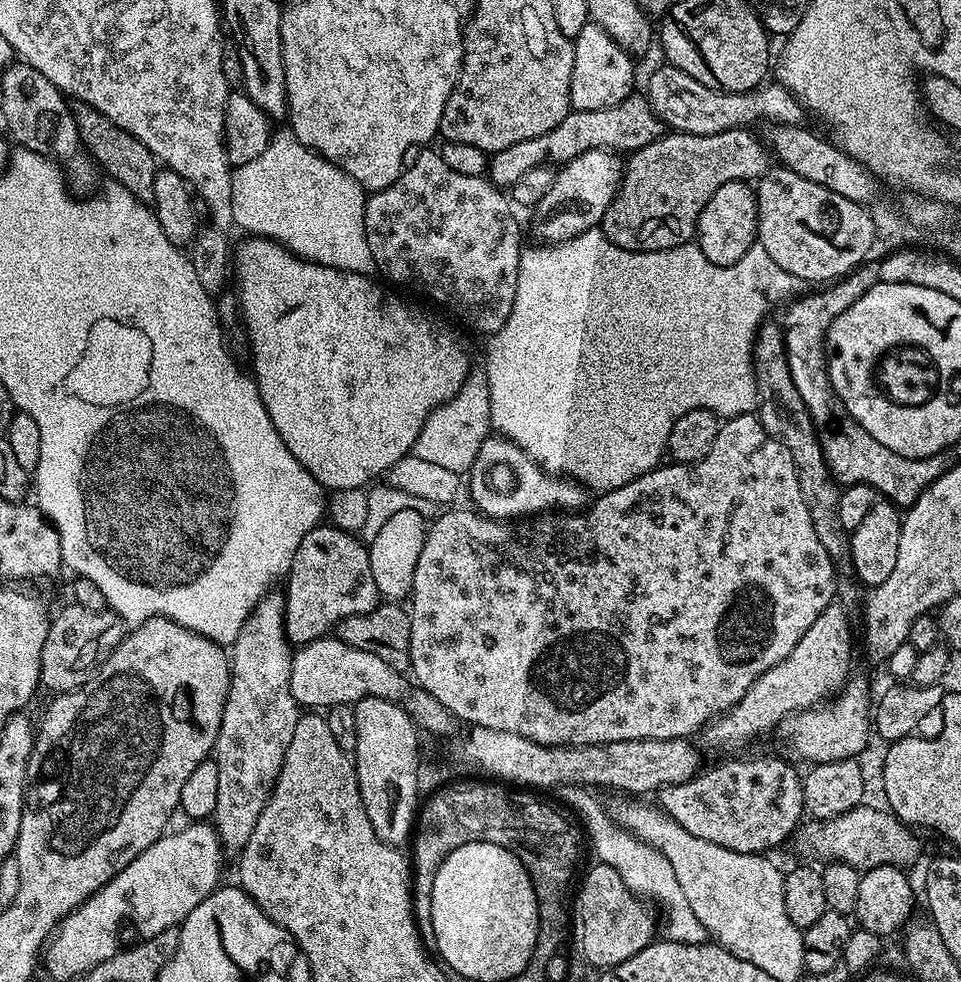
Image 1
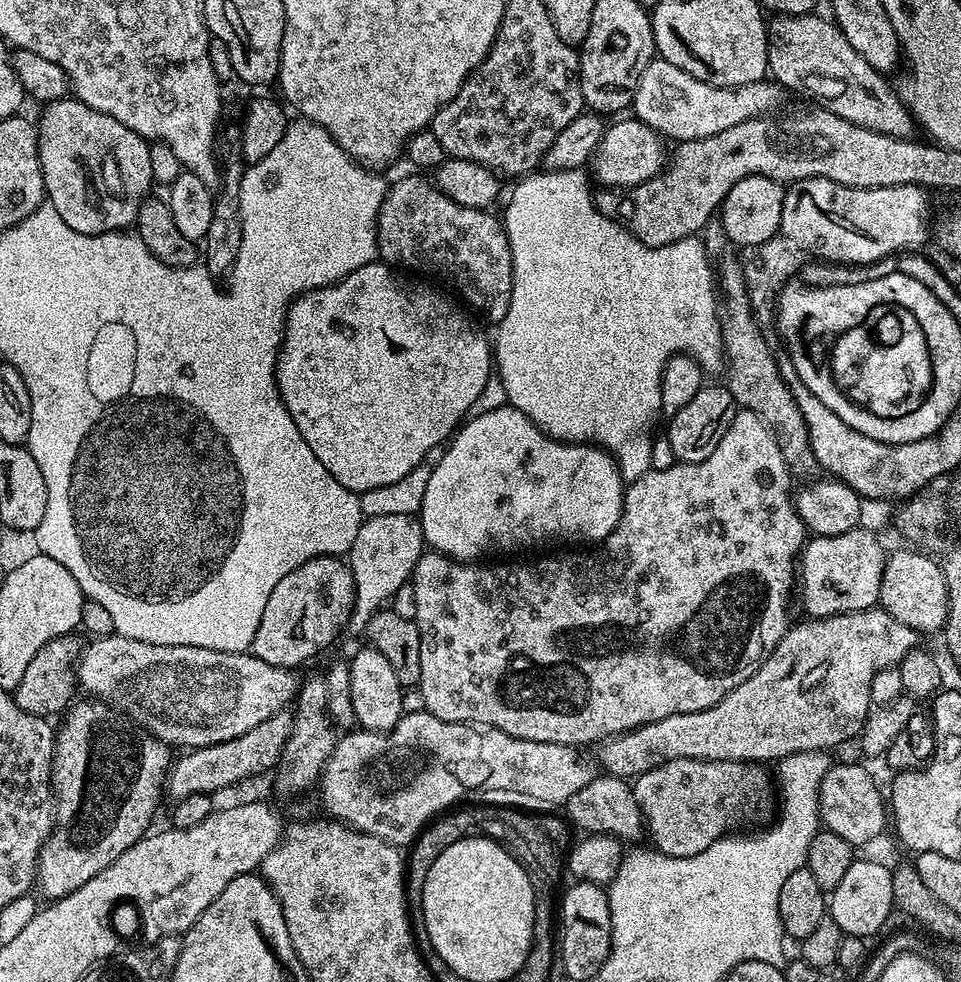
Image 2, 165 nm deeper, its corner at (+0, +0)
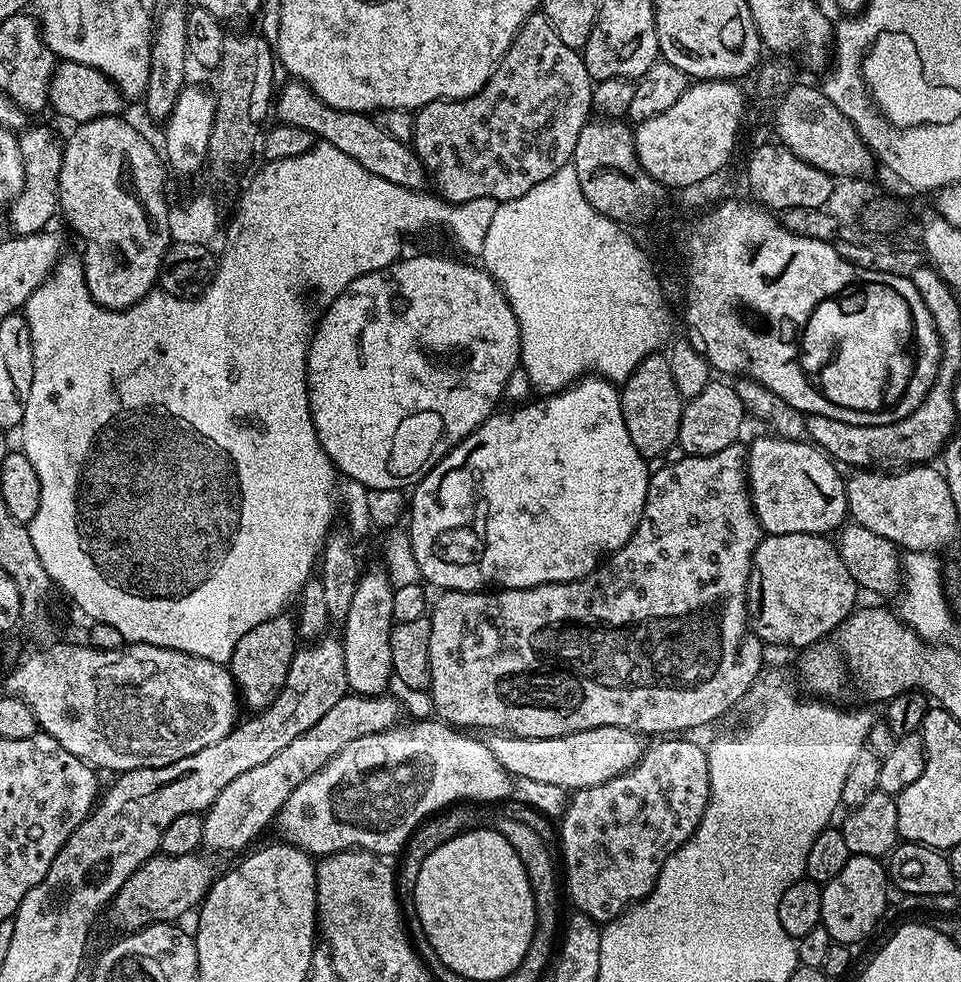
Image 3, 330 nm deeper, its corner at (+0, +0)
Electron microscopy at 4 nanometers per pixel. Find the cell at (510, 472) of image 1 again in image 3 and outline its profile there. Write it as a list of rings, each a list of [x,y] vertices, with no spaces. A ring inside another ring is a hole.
[[[589,374],[577,380],[575,384],[569,384],[568,387],[563,388],[561,392],[553,392],[545,395],[543,398],[536,399],[513,407],[511,409],[513,412],[503,412],[503,410],[493,412],[491,416],[486,418],[486,422],[482,422],[482,426],[478,426],[467,438],[465,438],[465,440],[458,442],[458,446],[454,446],[450,449],[448,453],[443,456],[422,479],[420,479],[420,483],[411,489],[410,512],[412,508],[412,517],[408,520],[406,533],[409,538],[410,546],[413,548],[414,561],[417,562],[419,579],[423,581],[425,585],[433,584],[433,586],[436,587],[436,590],[443,590],[445,592],[483,592],[485,590],[503,590],[506,588],[533,588],[534,586],[542,586],[543,584],[568,584],[572,580],[580,580],[582,577],[595,572],[605,558],[611,556],[612,553],[617,552],[622,546],[626,546],[626,542],[634,534],[634,530],[642,518],[642,510],[646,506],[648,477],[650,475],[650,467],[648,468],[648,466],[650,466],[650,464],[649,461],[638,452],[638,449],[634,447],[634,443],[630,440],[629,431],[626,430],[626,424],[623,422],[620,393],[617,385],[611,380],[604,379],[602,376]]]

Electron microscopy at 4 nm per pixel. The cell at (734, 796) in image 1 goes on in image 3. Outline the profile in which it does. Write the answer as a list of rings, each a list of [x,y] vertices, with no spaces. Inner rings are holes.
[[[664,738],[647,749],[644,757],[630,772],[624,772],[618,778],[606,782],[602,786],[593,788],[579,789],[569,799],[568,808],[564,811],[560,824],[560,848],[564,851],[564,876],[568,879],[568,896],[576,903],[577,913],[589,916],[591,920],[597,922],[611,922],[623,912],[628,911],[629,907],[639,904],[652,893],[656,885],[656,879],[660,876],[660,870],[665,862],[669,860],[679,848],[684,846],[687,840],[696,833],[696,827],[700,825],[700,819],[704,817],[704,811],[710,799],[710,778],[708,777],[708,754],[703,747],[699,748],[692,738]]]

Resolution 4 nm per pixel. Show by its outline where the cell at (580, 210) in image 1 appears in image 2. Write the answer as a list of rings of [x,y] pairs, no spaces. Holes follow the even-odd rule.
[[[616,118],[616,120],[607,125],[604,130],[604,137],[602,142],[598,142],[596,152],[590,161],[590,172],[596,180],[608,190],[635,190],[639,184],[647,184],[655,181],[656,177],[661,175],[662,169],[665,167],[664,164],[664,144],[665,141],[662,139],[660,133],[655,132],[649,124],[644,124],[642,121],[629,118],[629,120],[620,120],[624,118]]]

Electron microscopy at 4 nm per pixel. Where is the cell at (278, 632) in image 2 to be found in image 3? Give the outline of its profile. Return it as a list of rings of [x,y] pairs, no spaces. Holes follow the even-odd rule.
[[[287,615],[275,616],[273,620],[254,626],[242,638],[238,638],[238,646],[234,646],[234,654],[230,661],[232,678],[236,682],[238,696],[252,707],[252,710],[263,710],[274,702],[284,684],[284,678],[290,668],[292,655],[298,647],[298,628],[287,620]]]

